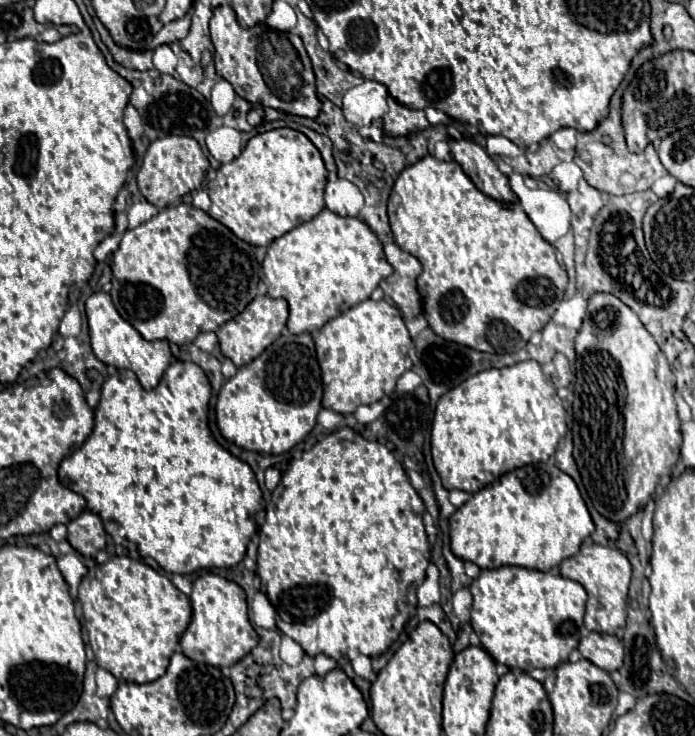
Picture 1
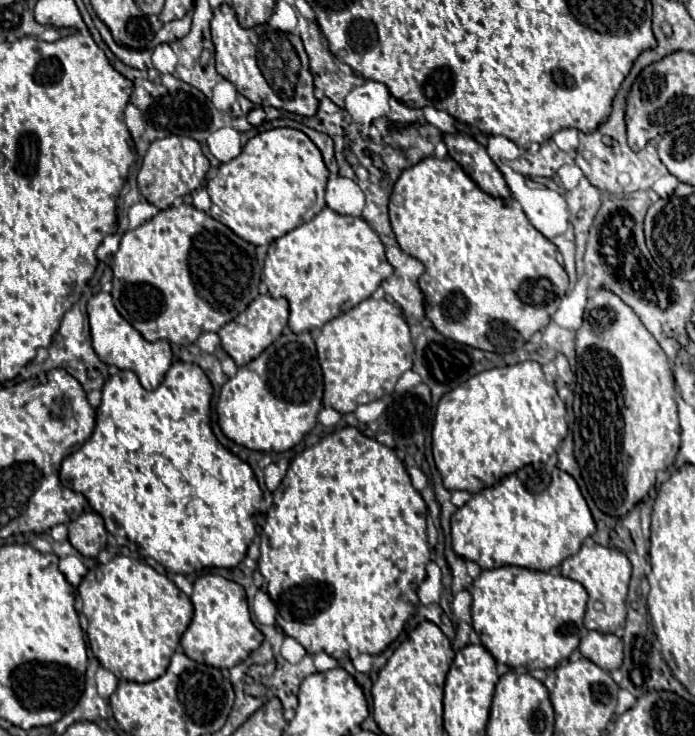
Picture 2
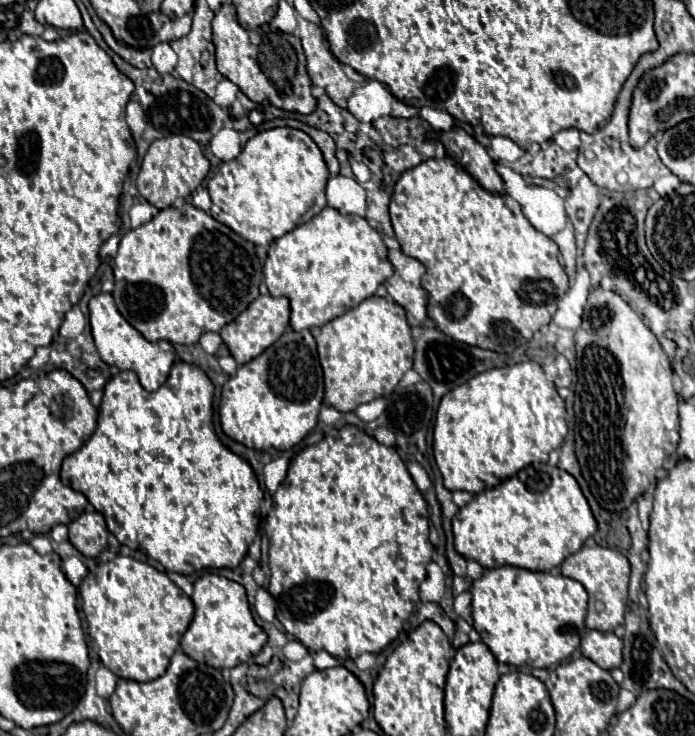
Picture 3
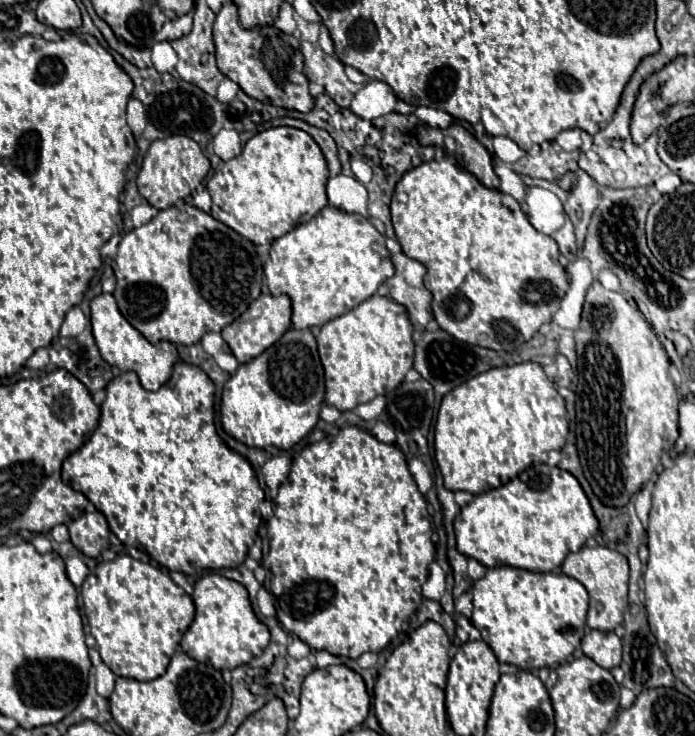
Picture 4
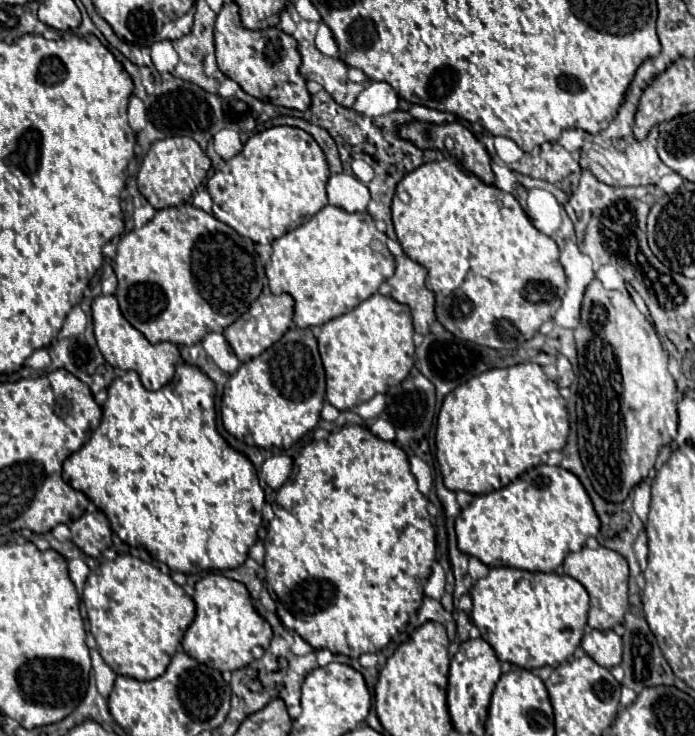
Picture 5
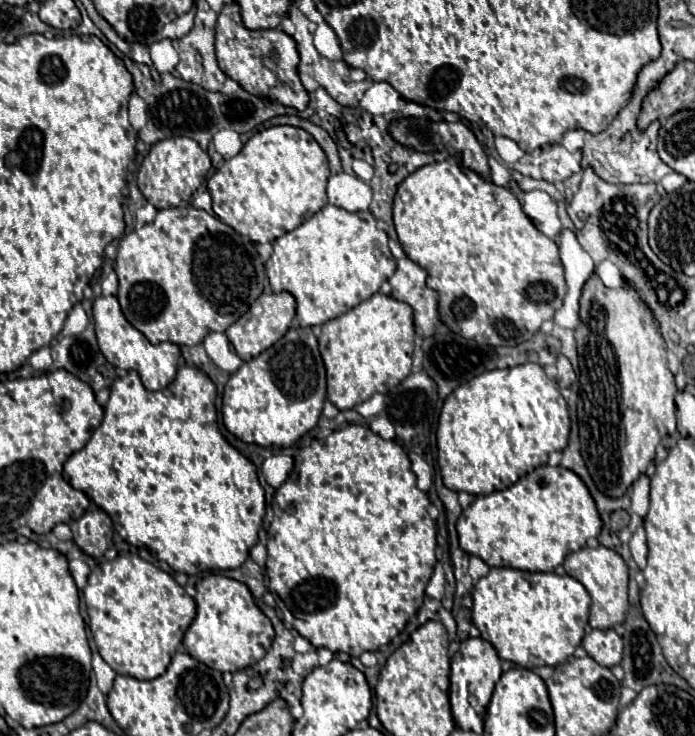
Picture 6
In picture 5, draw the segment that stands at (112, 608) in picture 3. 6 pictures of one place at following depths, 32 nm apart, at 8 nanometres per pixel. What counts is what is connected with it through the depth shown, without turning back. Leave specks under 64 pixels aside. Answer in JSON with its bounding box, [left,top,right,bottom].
[82,554,194,680]

